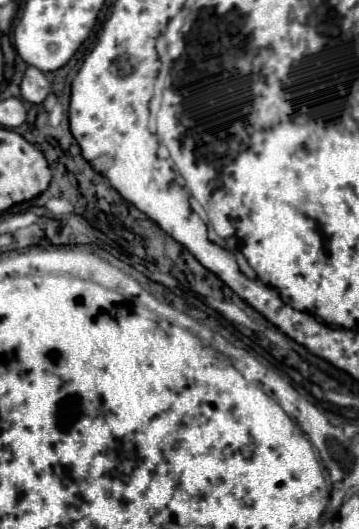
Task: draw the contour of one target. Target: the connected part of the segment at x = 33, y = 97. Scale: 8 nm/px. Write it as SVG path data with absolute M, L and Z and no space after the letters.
M28 67L22 83L20 83L20 89L22 89L22 97L30 103L42 103L48 93L50 93L50 83L46 79L46 75L34 67Z

